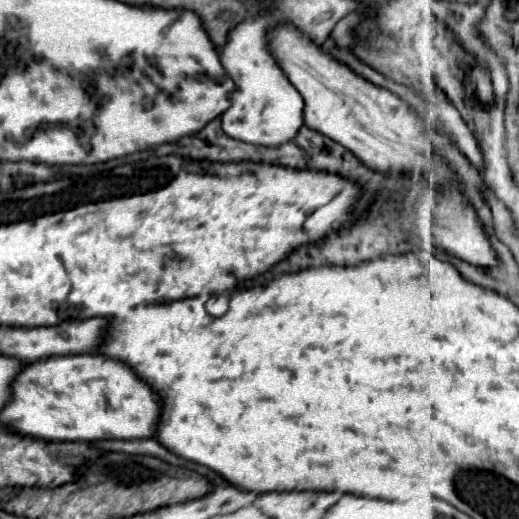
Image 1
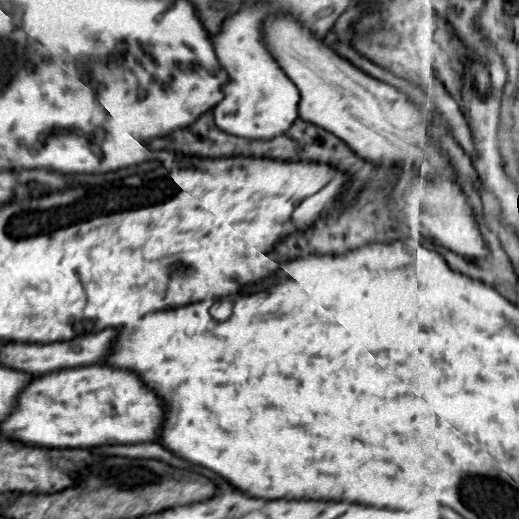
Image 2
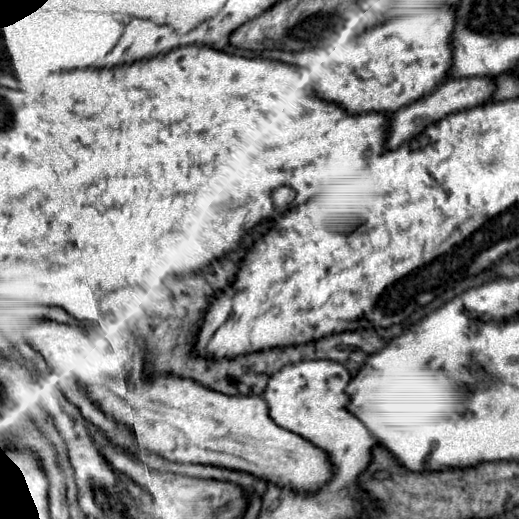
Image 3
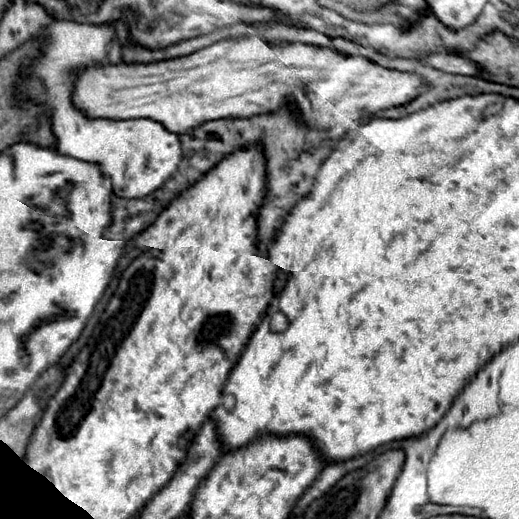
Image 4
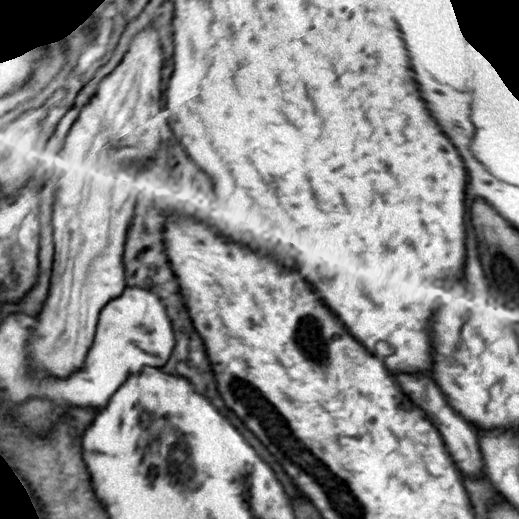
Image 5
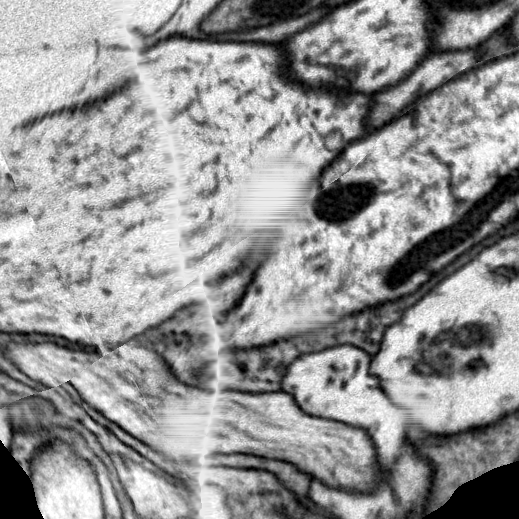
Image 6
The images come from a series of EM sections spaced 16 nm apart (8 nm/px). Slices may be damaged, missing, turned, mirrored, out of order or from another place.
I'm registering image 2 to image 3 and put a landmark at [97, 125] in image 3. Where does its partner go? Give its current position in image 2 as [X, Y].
[377, 449]

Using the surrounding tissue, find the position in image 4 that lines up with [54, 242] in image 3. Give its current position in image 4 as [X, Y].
[441, 169]

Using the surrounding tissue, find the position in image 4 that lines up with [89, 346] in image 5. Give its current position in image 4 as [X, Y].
[110, 118]

